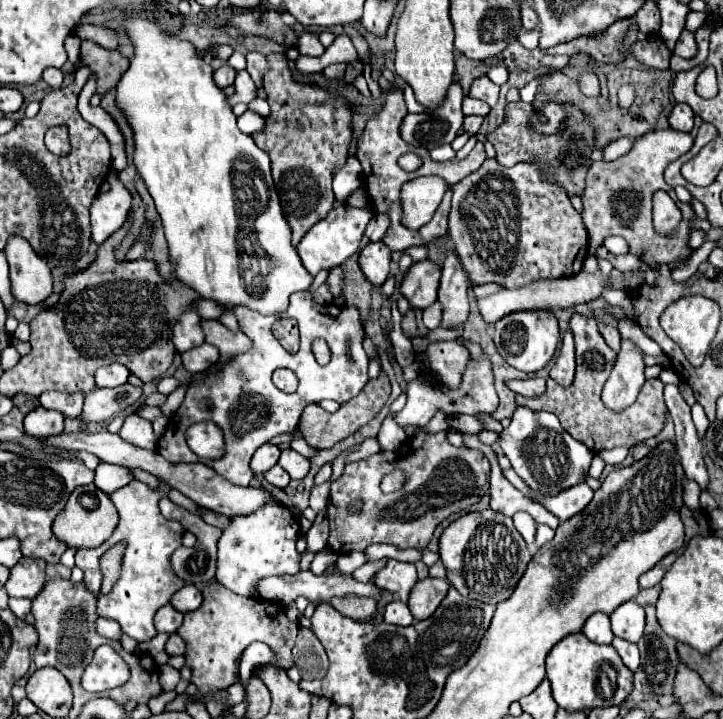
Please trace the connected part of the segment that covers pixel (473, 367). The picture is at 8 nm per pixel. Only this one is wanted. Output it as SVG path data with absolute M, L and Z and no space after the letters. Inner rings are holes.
M481 354L479 360L473 360L473 358L467 360L467 368L461 376L461 384L457 390L451 390L441 382L433 382L433 386L425 386L421 380L413 380L413 382L408 383L405 393L407 403L404 409L395 416L395 420L401 428L407 424L423 428L435 416L437 410L445 412L445 416L451 418L457 414L473 414L473 416L483 414L483 412L491 414L499 406L499 398L497 398L497 392L493 386L493 368L491 368L487 354Z

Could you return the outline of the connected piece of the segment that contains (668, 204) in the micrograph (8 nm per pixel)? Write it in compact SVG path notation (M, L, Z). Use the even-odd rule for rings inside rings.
M657 192L653 196L653 224L657 228L657 232L671 232L681 220L681 212L675 206L675 202L665 194L665 192Z

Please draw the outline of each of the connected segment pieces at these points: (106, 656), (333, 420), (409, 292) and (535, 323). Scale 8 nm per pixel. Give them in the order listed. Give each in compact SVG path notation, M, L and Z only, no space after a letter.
M99 646L93 662L85 668L81 684L87 692L99 694L109 688L117 688L129 680L129 666L125 660L113 652L113 648Z
M381 372L379 378L369 380L369 382L365 384L365 388L363 388L355 398L351 398L349 402L345 402L345 404L343 404L337 412L333 412L333 414L325 412L319 404L309 404L309 406L303 410L303 416L301 416L301 420L299 420L299 428L297 428L297 430L301 432L303 440L305 440L309 446L313 446L313 448L317 448L317 450L331 448L331 446L335 446L339 440L351 436L351 434L357 432L361 426L365 426L367 422L371 422L371 420L379 414L379 410L385 406L387 398L389 398L389 392L391 392L391 384L389 384L387 376Z
M421 260L415 262L403 282L401 282L401 294L409 300L411 306L425 310L437 300L437 288L441 278L441 266L433 260Z
M547 310L515 312L515 314L509 314L501 320L497 320L493 342L509 366L513 366L521 372L537 372L555 354L555 348L559 342L559 326L557 326L555 316Z

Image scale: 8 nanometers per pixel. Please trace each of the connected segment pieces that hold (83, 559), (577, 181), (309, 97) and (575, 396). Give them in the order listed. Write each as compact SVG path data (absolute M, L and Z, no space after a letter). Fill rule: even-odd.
M133 480L133 484L127 484L113 494L109 494L111 502L119 510L119 524L109 540L105 540L101 546L93 550L83 550L79 548L75 554L75 566L85 570L85 580L87 586L97 592L101 588L101 568L99 568L99 558L115 544L125 542L125 552L123 552L123 562L121 562L121 574L117 582L111 588L109 596L99 596L97 600L97 612L99 616L113 618L121 624L121 630L135 638L137 642L149 642L151 638L157 636L157 630L153 626L153 616L155 612L169 604L171 596L185 586L181 578L175 576L169 564L169 556L181 546L181 536L183 536L183 526L179 522L167 520L159 512L159 496L167 496L171 488L161 482L159 490L151 490L147 484Z
M525 102L507 104L507 108L505 108L505 122L499 128L495 128L493 132L489 132L487 140L495 146L497 162L501 166L515 166L519 162L547 160L549 168L545 172L545 176L549 180L557 182L559 186L563 186L569 194L581 196L583 190L585 190L585 174L587 174L587 168L591 164L589 156L595 150L595 144L593 144L593 124L591 124L591 120L585 116L585 112L579 106L565 104L565 108L569 112L567 126L559 134L543 136L543 134L535 134L535 132L531 132L527 128L527 122L535 114L531 104L525 104Z
M283 52L267 56L267 70L263 88L271 106L271 116L261 132L253 134L255 144L269 154L271 174L279 192L285 220L289 220L293 246L305 232L329 214L335 194L331 190L333 168L343 166L347 160L351 140L351 110L343 98L317 88L303 86L291 78L287 58Z
M573 316L569 326L575 336L575 348L577 348L577 372L575 372L573 384L569 388L563 388L548 378L545 392L541 396L535 396L535 398L515 396L517 406L553 412L559 418L563 430L569 432L575 440L583 442L591 452L611 450L617 446L633 448L635 444L657 436L663 430L665 416L667 416L667 408L665 408L665 400L663 400L663 382L647 380L632 406L621 412L613 412L613 410L605 408L605 404L601 402L601 390L603 390L603 384L609 378L609 372L615 364L615 352L605 344L603 336L597 330L597 322L593 318Z

